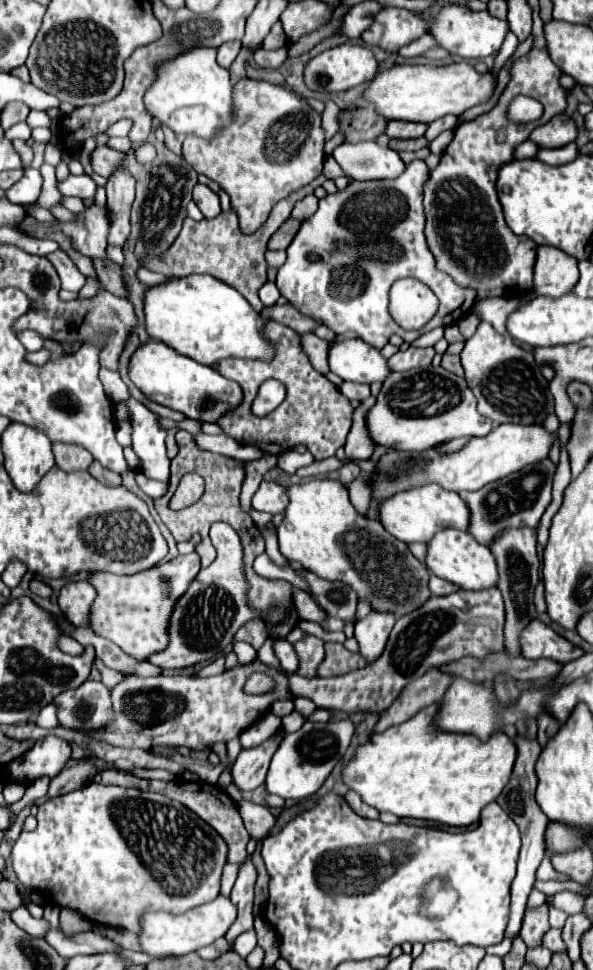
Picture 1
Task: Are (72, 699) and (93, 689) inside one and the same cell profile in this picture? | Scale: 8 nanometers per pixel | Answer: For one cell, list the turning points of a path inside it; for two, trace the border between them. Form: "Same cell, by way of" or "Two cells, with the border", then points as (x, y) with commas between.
Same cell, by way of (79, 693)

